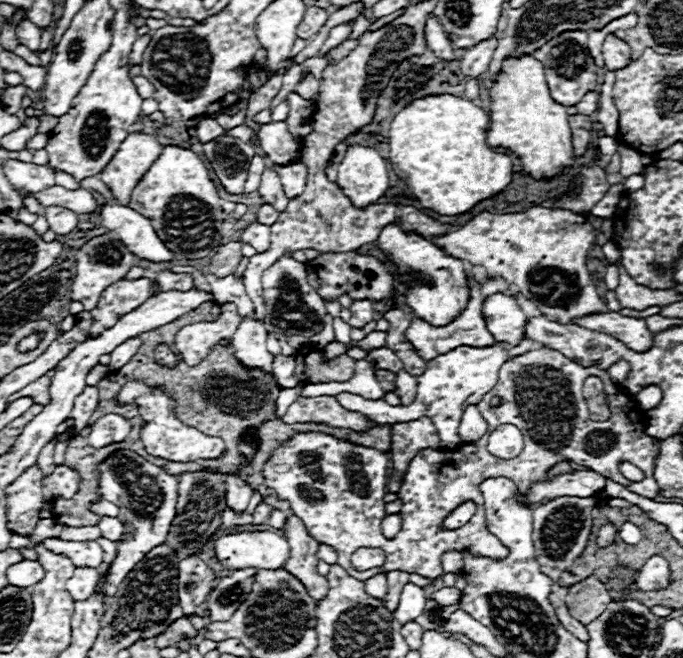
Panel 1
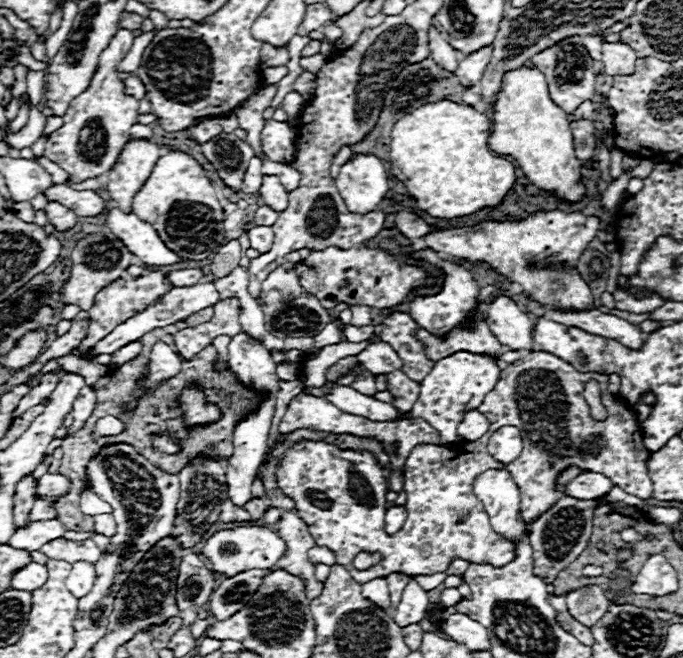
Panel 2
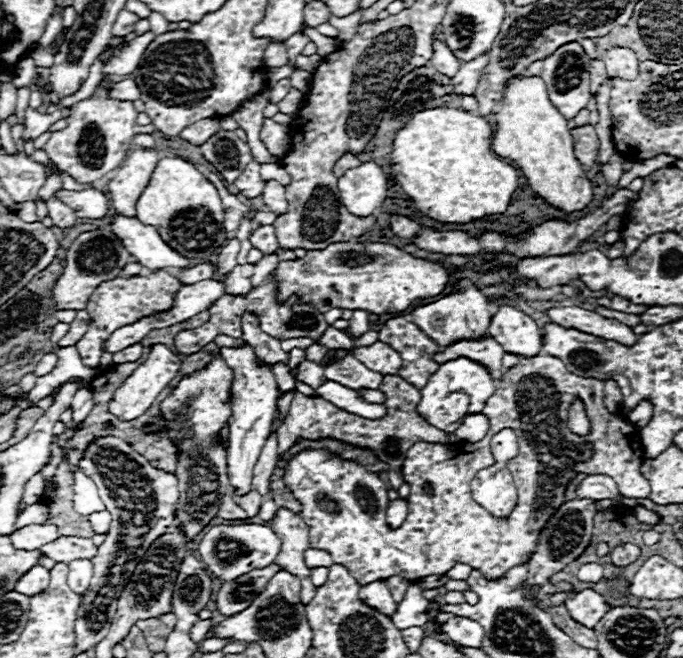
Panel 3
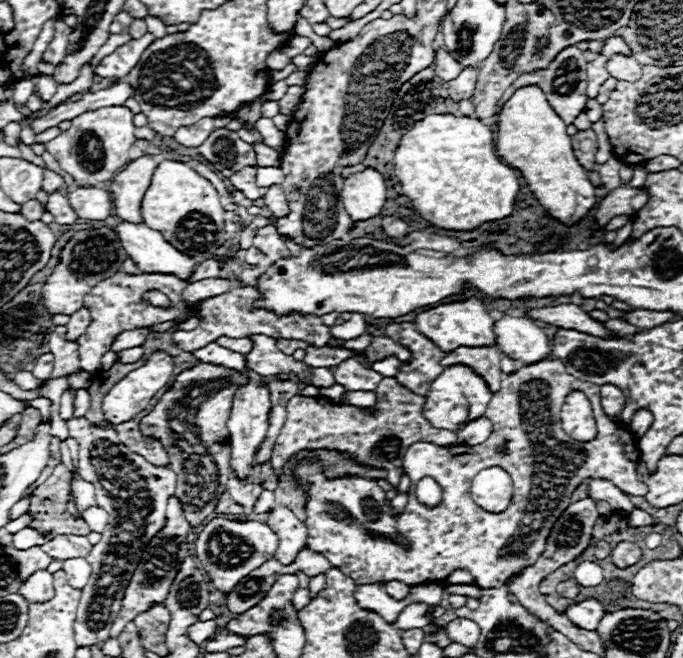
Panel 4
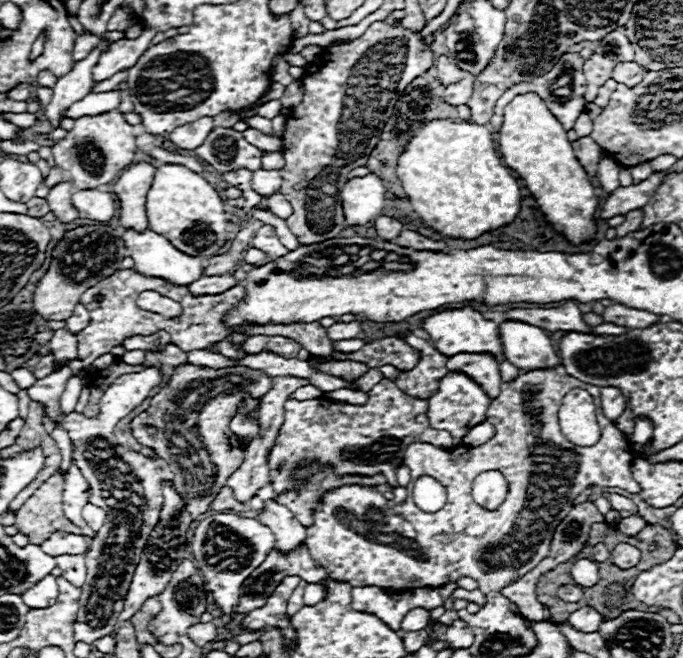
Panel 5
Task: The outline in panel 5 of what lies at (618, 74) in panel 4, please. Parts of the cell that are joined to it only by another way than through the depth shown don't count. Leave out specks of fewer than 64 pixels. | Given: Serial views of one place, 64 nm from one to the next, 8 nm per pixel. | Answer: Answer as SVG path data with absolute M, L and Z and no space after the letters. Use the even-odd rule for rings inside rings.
M626 62L626 64L618 64L612 72L612 78L618 82L618 84L626 84L626 86L636 86L642 82L644 78L644 68L638 66L636 62Z

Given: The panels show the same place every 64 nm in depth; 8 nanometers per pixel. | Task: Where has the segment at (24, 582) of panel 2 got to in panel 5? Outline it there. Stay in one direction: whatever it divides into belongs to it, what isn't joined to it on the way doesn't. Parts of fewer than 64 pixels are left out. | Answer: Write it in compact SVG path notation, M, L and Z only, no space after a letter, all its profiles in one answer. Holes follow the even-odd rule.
M50 574L44 580L40 580L34 588L30 588L28 592L24 592L24 602L30 608L48 608L56 602L58 598L58 584L56 578Z

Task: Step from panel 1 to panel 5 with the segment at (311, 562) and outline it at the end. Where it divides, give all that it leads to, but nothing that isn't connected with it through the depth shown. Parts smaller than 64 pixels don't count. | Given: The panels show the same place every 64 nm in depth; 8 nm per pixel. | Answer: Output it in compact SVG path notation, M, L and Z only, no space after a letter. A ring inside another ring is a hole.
M274 498L266 502L264 510L258 514L258 520L272 528L276 536L276 548L282 548L284 552L306 540L306 528L284 504L278 504ZM302 580L302 584L300 584L300 586L294 590L294 594L290 596L290 600L288 600L288 606L286 606L286 612L288 612L288 616L294 616L294 612L298 612L298 610L304 606L304 602L302 602L304 586L306 586L306 582Z

